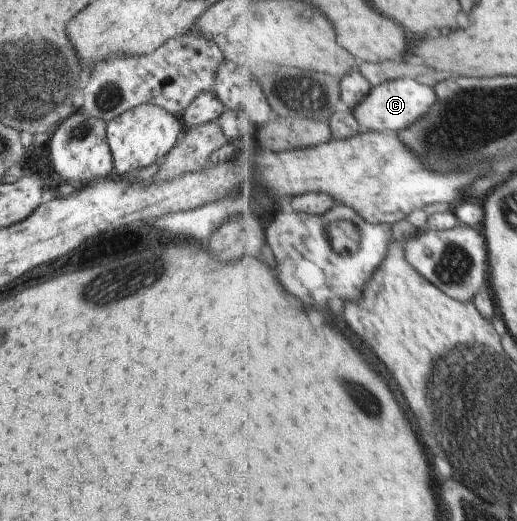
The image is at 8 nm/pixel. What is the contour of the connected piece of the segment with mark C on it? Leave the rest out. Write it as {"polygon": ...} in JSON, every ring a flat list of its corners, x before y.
{"polygon":[[411,76,404,79,388,80,380,86,373,86,366,98,362,98,360,104,350,111,356,117,359,124,368,131,390,131,400,132,416,124,416,120,422,120,424,116,429,116,430,106,438,102,438,94,434,87,430,87,420,82,416,82]]}

